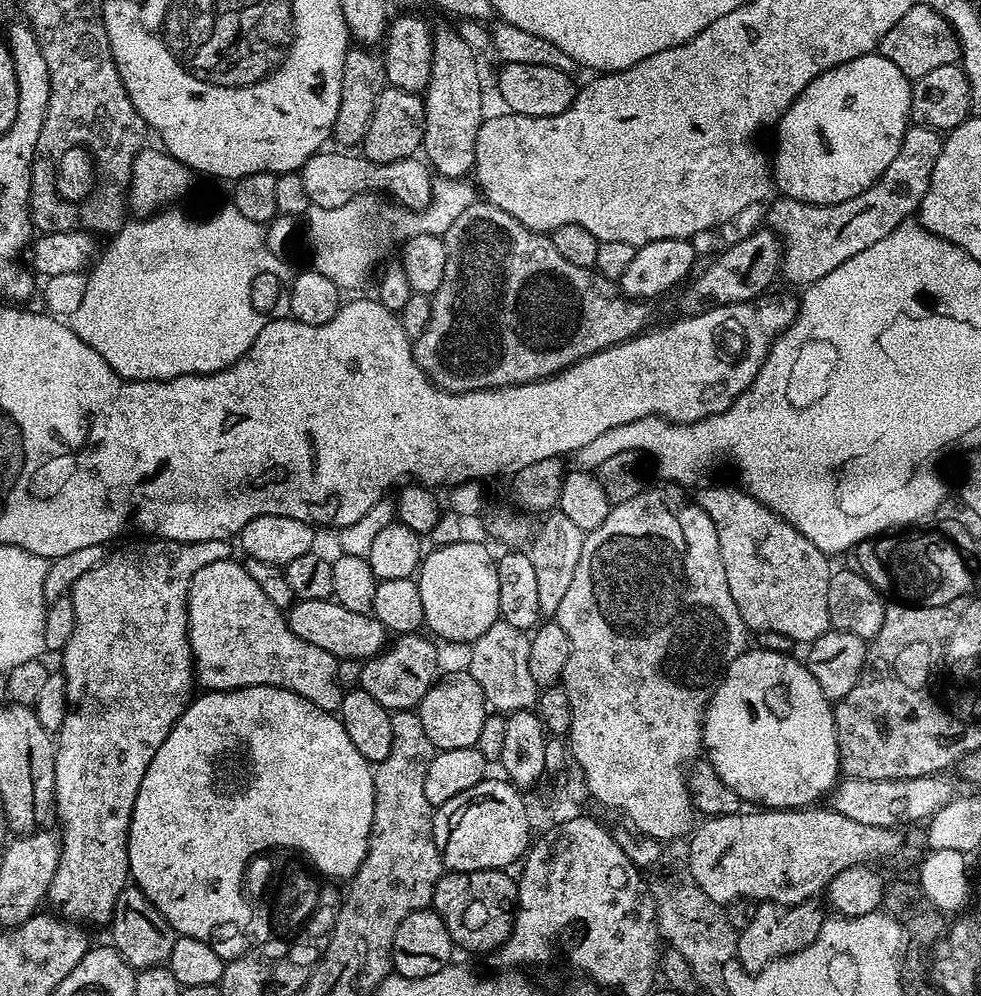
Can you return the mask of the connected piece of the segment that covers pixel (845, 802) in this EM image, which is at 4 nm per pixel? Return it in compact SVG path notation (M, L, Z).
M933 774L905 780L844 778L837 783L831 793L830 808L831 811L842 814L846 818L854 818L854 822L862 822L864 826L899 829L900 824L916 824L919 820L927 822L939 808L954 799L952 784L946 777L947 775L944 774Z

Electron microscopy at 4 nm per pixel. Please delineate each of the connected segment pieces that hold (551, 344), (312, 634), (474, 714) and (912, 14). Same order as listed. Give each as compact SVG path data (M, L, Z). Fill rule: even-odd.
M483 198L466 206L466 210L462 210L462 214L458 214L458 218L450 222L442 239L446 246L446 270L442 270L442 282L438 290L431 293L430 318L425 322L419 336L415 337L412 353L429 380L437 387L445 388L447 392L473 392L483 388L505 388L508 384L528 384L531 380L544 380L547 376L555 376L571 364L577 364L582 358L592 356L603 348L609 348L611 344L621 344L623 340L634 339L651 325L648 324L652 320L651 303L631 300L620 290L617 281L608 280L600 272L591 268L574 266L574 262L566 262L566 258L562 258L562 254L554 250L554 242L545 233L535 232L522 226L518 218L514 218L498 206L489 204Z
M297 600L286 612L288 625L302 642L310 642L310 646L318 646L332 656L345 660L354 658L361 662L379 656L386 647L386 630L382 622L367 612L346 610L346 606L330 600Z
M468 670L456 672L453 676L441 675L422 698L418 715L426 738L439 751L475 748L482 722L490 715L490 705L484 698L482 687L474 680Z
M917 2L914 7L911 7L910 10L886 32L880 40L878 50L888 61L894 62L898 70L902 70L904 76L912 82L918 77L922 77L923 74L928 74L931 70L938 69L940 66L957 63L960 57L960 43L957 42L957 36L953 34L952 27L926 2Z

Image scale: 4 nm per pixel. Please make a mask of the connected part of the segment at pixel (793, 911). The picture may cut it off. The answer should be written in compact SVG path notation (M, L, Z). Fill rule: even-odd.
M816 902L794 904L785 907L783 911L778 904L757 903L750 926L739 929L737 959L740 960L740 967L745 973L758 973L775 959L792 956L798 950L810 946L810 942L818 938L818 930L822 930L825 919L826 913L816 905Z

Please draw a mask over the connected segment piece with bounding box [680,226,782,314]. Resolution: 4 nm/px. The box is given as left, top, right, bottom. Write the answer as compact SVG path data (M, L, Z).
M761 226L742 242L727 245L723 251L725 252L721 256L713 255L708 260L709 264L704 269L701 267L691 277L690 283L683 289L685 292L680 300L681 313L699 314L718 306L759 300L771 289L768 287L775 282L776 276L778 280L781 275L782 241L779 235L767 226Z

